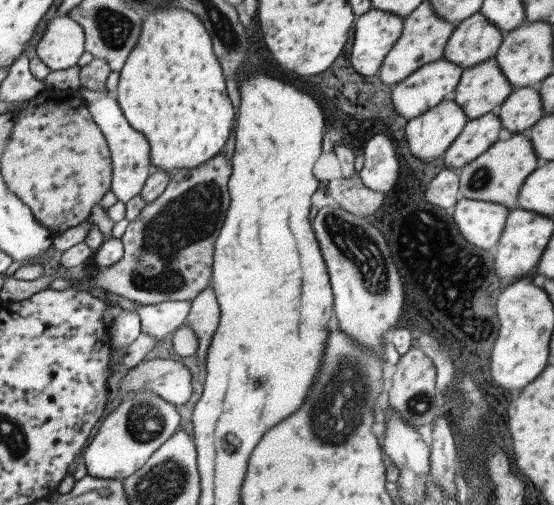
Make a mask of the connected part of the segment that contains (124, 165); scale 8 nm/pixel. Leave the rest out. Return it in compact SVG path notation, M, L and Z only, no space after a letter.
M80 87L78 91L109 150L111 162L111 187L109 190L112 191L118 202L128 202L130 198L139 194L145 180L155 171L149 161L149 144L144 139L144 135L133 130L127 123L113 93L92 91L85 87Z

